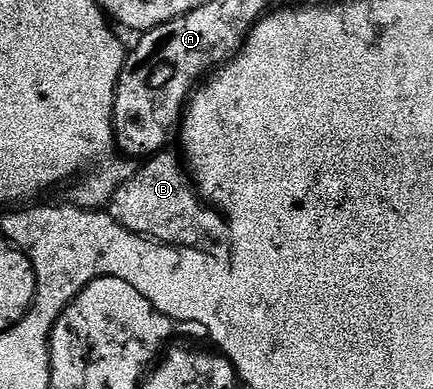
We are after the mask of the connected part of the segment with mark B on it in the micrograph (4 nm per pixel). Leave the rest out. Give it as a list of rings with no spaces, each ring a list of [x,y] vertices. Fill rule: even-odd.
[[[166,149],[146,158],[141,165],[145,167],[138,166],[134,170],[133,176],[114,193],[111,201],[107,204],[108,218],[112,222],[123,225],[123,229],[127,229],[131,233],[144,235],[146,239],[150,239],[155,234],[161,236],[161,239],[181,244],[211,243],[214,240],[222,240],[223,228],[220,219],[213,214],[209,205],[194,199],[193,193],[189,189],[189,184],[193,180],[184,162],[176,154],[173,156],[171,151]]]

